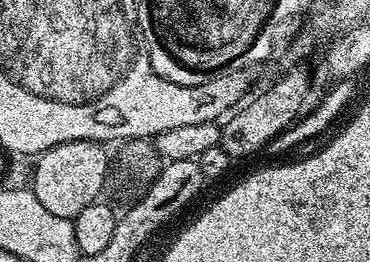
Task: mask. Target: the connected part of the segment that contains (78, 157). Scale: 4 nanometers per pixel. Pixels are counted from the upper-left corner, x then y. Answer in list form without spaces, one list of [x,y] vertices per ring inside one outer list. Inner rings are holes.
[[[79,139],[40,152],[31,168],[30,190],[49,213],[73,220],[86,205],[97,202],[105,194],[110,151],[104,147],[107,146],[103,142],[94,139]]]

